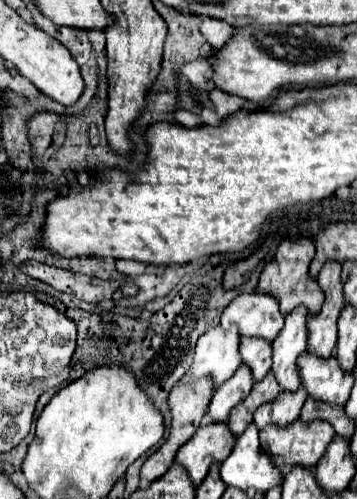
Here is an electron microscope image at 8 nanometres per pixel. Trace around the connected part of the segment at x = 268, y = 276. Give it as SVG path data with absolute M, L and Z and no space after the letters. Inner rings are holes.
M299 236L295 240L293 238L281 240L273 260L269 260L261 272L257 292L275 294L279 298L279 306L281 306L283 314L289 314L299 304L307 306L309 314L317 314L321 310L325 294L319 288L317 280L309 276L309 262L313 260L313 256L315 256L315 242L311 236Z

